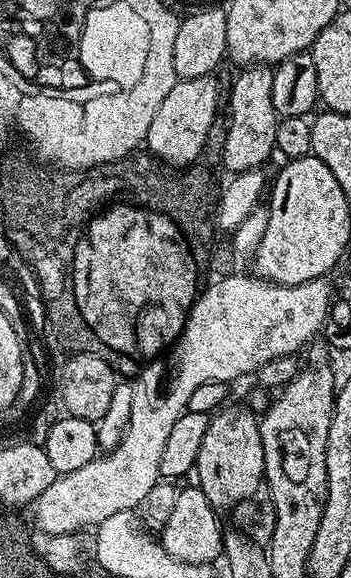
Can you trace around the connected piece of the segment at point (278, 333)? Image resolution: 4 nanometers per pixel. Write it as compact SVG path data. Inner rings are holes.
M228 275L225 279L220 279L217 283L212 283L208 288L203 288L202 293L197 294L195 303L188 314L188 319L185 321L184 329L181 332L178 342L175 344L176 351L176 372L169 379L164 379L160 383L160 371L154 365L148 365L144 372L137 379L134 379L132 388L134 389L134 401L130 405L130 421L128 428L124 431L124 436L120 439L119 445L113 451L101 454L99 457L90 461L90 465L82 465L82 469L78 469L74 473L66 473L65 475L57 475L56 480L45 492L42 492L35 499L34 509L36 509L35 526L41 531L48 534L70 534L73 531L81 529L92 529L99 525L102 521L106 521L106 517L114 517L114 513L122 513L123 511L132 511L136 506L151 493L156 487L156 482L161 482L162 476L160 466L162 465L162 453L166 449L166 441L170 437L170 429L174 429L174 421L178 421L178 417L182 417L185 411L188 410L188 402L190 401L190 393L194 393L194 389L198 389L198 385L206 385L207 383L227 383L231 384L232 379L236 379L239 375L251 376L257 367L261 367L266 361L274 361L274 357L282 357L283 355L296 355L303 352L309 346L308 342L317 334L323 332L325 323L328 322L328 310L332 307L334 298L333 284L328 284L327 278L311 279L305 283L298 285L282 285L281 283L269 283L267 279L253 277L248 275Z

